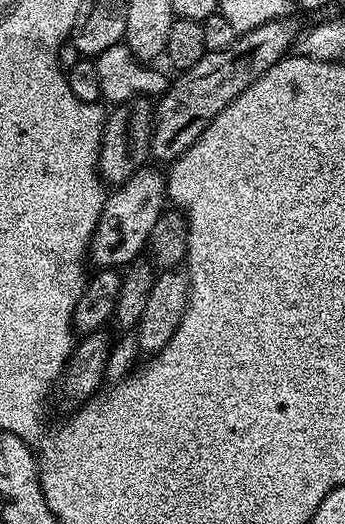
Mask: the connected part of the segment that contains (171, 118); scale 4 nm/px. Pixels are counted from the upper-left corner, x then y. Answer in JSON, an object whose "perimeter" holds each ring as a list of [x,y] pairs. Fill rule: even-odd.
{"perimeter":[[[290,16],[277,18],[268,24],[260,24],[260,28],[243,30],[228,48],[220,52],[207,50],[205,56],[192,64],[192,68],[181,71],[178,79],[175,82],[173,79],[167,85],[166,93],[157,99],[150,154],[162,162],[177,163],[190,146],[196,144],[204,128],[208,128],[208,124],[212,124],[212,120],[220,116],[220,112],[224,112],[224,108],[228,108],[244,88],[291,53],[300,34],[292,19]]]}

